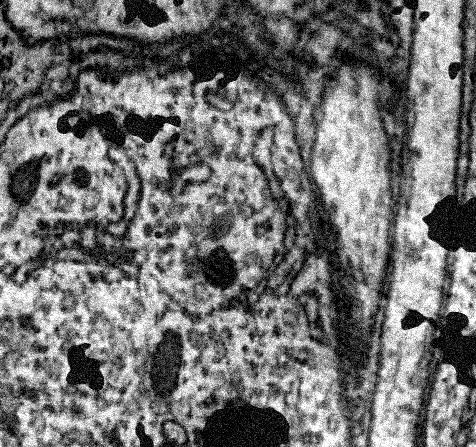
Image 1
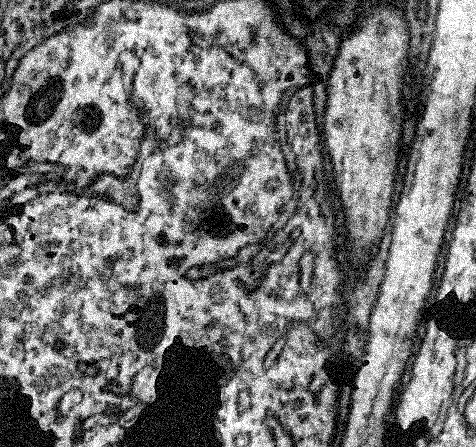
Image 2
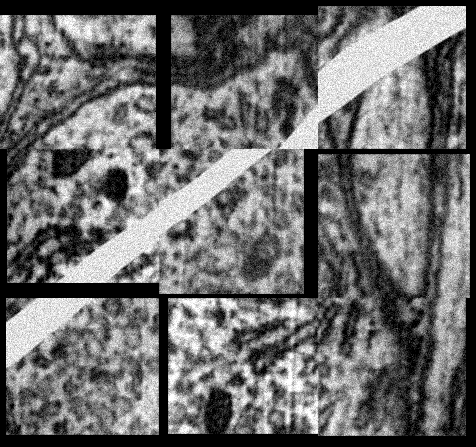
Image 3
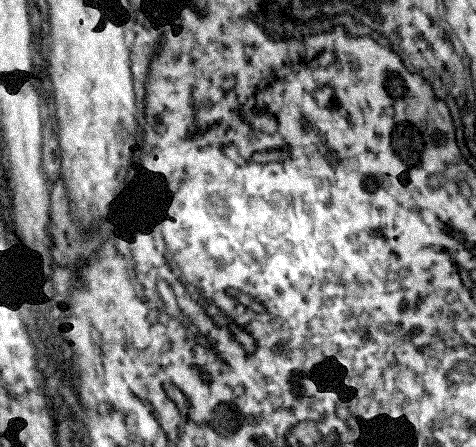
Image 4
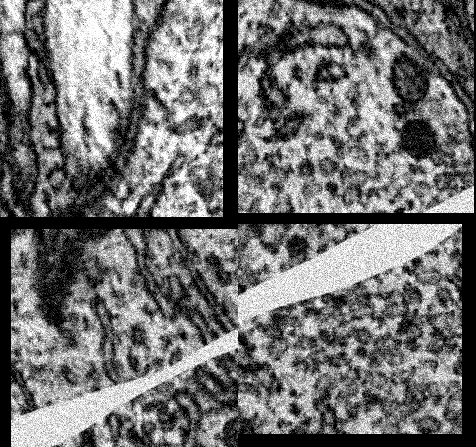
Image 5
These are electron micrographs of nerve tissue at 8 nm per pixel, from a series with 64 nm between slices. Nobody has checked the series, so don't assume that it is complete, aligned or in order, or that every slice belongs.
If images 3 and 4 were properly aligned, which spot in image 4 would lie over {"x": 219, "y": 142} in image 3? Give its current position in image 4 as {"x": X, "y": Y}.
{"x": 272, "y": 105}

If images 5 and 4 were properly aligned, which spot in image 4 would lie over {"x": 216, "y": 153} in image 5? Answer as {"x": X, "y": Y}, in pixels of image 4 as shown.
{"x": 220, "y": 164}

